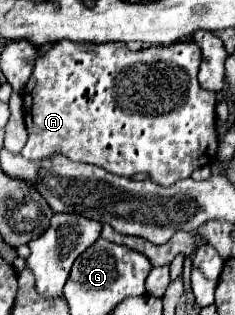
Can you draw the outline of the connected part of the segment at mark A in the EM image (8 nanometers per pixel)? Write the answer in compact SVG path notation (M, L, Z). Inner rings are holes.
M58 41L48 53L38 55L36 59L36 67L34 73L24 89L24 119L26 119L26 129L28 129L28 141L22 149L22 157L30 159L30 161L42 161L42 159L50 159L54 155L64 155L70 161L80 161L80 163L92 163L98 165L110 173L122 175L122 177L132 177L136 173L148 173L150 179L162 187L170 187L182 179L188 179L196 169L204 167L204 165L212 165L216 161L218 155L218 133L216 133L216 93L202 89L198 79L196 79L196 71L200 67L202 61L202 53L200 47L194 41L178 41L172 45L156 45L156 47L148 47L148 49L140 49L136 53L128 51L124 47L124 43L74 43L74 41Z

